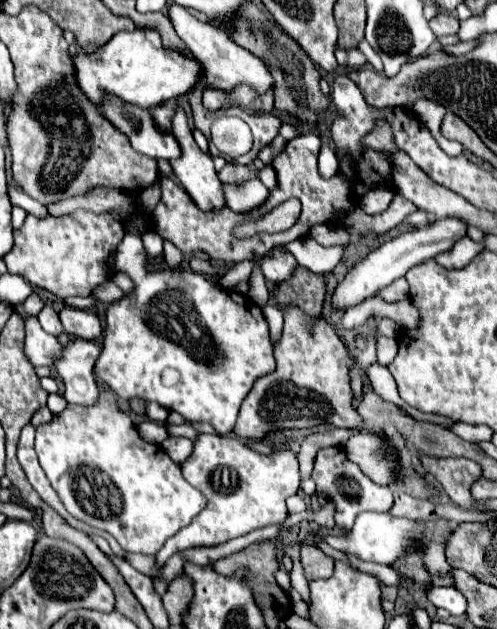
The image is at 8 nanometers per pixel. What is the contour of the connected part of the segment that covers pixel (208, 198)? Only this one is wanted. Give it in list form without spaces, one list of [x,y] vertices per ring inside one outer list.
[[[177,107],[173,119],[171,119],[171,135],[177,139],[179,147],[181,147],[181,157],[179,159],[173,159],[169,161],[171,167],[173,167],[173,173],[175,177],[179,179],[179,183],[185,187],[185,191],[191,195],[191,199],[199,205],[199,209],[207,211],[207,209],[219,209],[225,205],[225,197],[223,197],[223,189],[221,189],[221,181],[217,177],[217,171],[213,167],[213,159],[211,155],[203,153],[193,135],[191,135],[191,127],[187,123],[187,117],[185,117],[185,111],[183,107]]]

